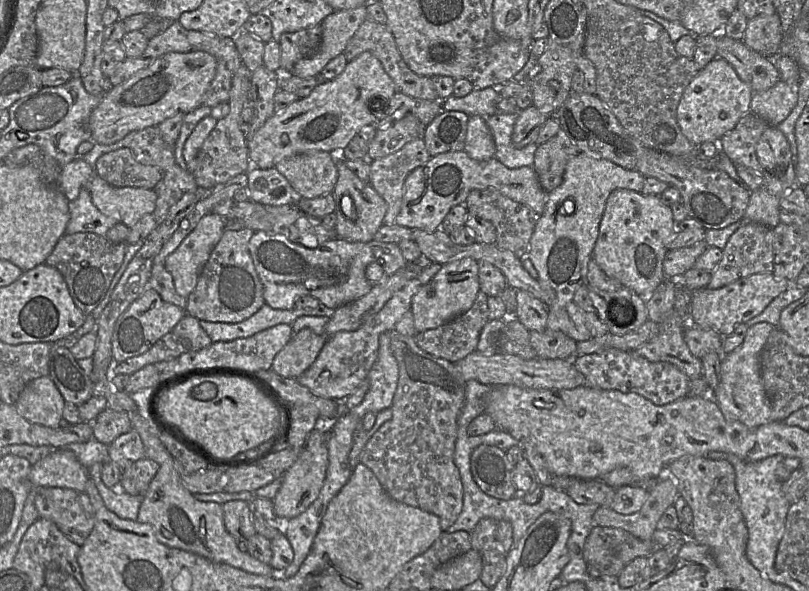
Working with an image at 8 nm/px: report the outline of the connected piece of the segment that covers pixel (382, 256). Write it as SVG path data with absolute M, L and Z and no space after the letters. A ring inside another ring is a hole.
M255 231L249 241L249 252L263 285L265 303L274 309L290 310L300 296L313 296L335 310L366 295L373 284L366 276L371 263L379 263L384 273L392 275L408 263L394 243L349 242L336 237L316 248L290 242L284 235Z

